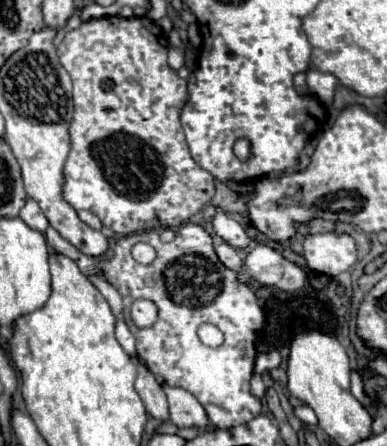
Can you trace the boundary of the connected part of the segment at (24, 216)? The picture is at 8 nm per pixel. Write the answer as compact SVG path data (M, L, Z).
M28 199L28 201L26 201L26 205L24 205L22 211L20 211L20 219L22 219L28 227L32 227L32 229L36 229L36 231L40 231L40 233L44 233L46 227L48 227L48 219L44 217L44 213L40 211L40 207L38 207L38 203L36 203L34 199Z

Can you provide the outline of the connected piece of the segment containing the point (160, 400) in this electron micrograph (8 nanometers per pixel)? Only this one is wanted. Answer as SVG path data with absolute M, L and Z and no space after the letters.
M134 355L132 361L136 363L136 369L138 369L136 391L138 391L140 399L142 399L144 405L146 405L146 411L148 411L154 419L166 421L166 419L168 419L168 401L166 401L166 395L164 395L162 385L156 383L154 375L146 369L146 365L140 363L138 355Z

